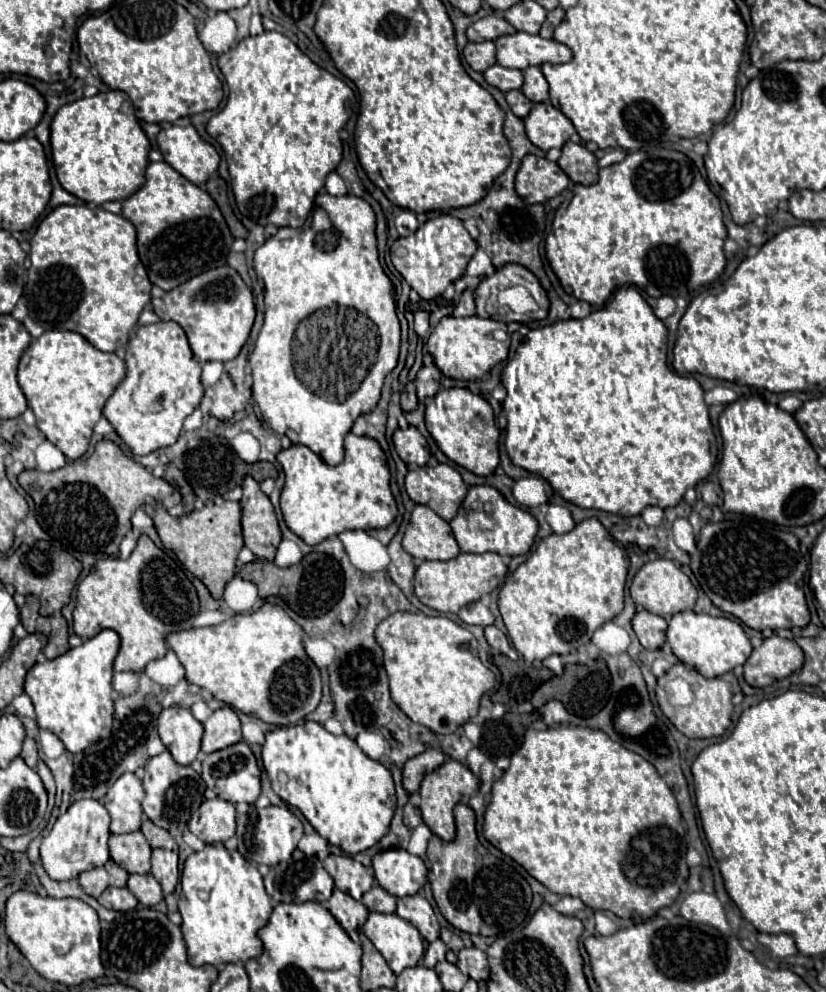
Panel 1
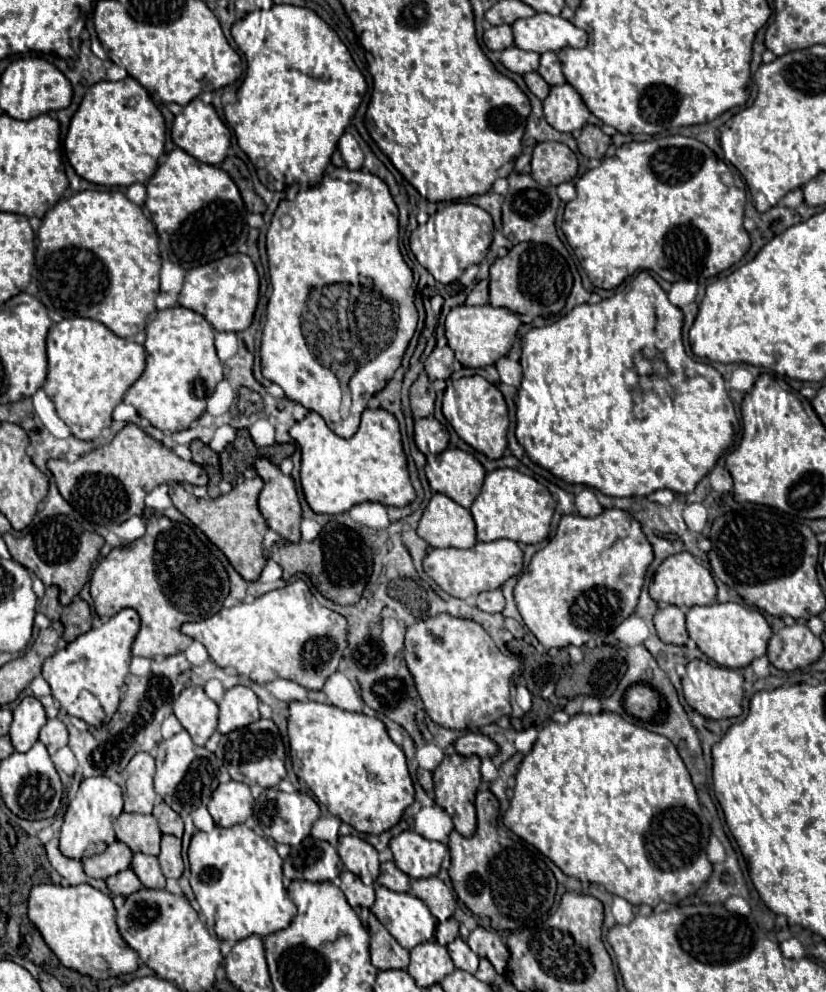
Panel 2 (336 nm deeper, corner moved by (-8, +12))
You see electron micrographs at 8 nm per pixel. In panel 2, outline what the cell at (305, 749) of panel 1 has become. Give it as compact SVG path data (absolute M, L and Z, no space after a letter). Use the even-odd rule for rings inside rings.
M292 702L290 704L290 716L288 716L288 742L290 742L290 760L292 760L294 774L300 780L306 782L306 786L312 790L312 794L318 798L318 802L328 808L330 814L334 814L342 822L350 824L358 832L364 832L364 834L382 834L382 832L386 832L388 828L392 828L394 824L398 824L398 820L402 818L404 810L414 802L414 786L412 786L412 780L410 780L410 774L408 774L406 756L404 756L402 748L396 746L390 740L390 736L386 734L386 726L378 718L370 718L366 714L356 714L356 712L346 712L346 710L340 710L336 706L320 704L320 702Z

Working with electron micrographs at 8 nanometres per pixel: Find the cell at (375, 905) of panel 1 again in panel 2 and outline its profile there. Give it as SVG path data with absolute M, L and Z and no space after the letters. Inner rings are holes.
M394 862L380 864L380 876L376 882L380 886L386 886L388 890L394 890L394 892L408 892L410 890L410 878L400 868L396 868Z

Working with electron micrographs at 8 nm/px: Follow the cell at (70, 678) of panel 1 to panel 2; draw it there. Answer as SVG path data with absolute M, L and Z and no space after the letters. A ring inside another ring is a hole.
M132 608L120 610L116 616L101 618L101 624L78 636L66 648L58 650L42 666L42 678L50 684L52 696L60 702L68 716L80 718L90 726L110 722L120 704L120 686L130 668L130 646L138 634L140 618Z

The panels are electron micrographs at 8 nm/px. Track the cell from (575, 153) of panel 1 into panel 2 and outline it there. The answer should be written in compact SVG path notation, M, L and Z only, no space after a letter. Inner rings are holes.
M584 126L578 136L578 150L586 158L602 158L610 146L610 136L606 136L598 126Z

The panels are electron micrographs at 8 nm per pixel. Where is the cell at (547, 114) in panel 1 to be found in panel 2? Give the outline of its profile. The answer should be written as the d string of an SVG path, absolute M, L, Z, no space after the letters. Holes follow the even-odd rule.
M552 86L548 98L542 102L546 122L558 132L572 132L586 124L590 112L580 94L570 86Z

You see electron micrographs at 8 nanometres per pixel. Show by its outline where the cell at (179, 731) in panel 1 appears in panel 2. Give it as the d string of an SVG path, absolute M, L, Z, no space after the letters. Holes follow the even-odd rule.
M198 686L180 692L174 702L174 716L198 746L204 746L218 726L218 706Z

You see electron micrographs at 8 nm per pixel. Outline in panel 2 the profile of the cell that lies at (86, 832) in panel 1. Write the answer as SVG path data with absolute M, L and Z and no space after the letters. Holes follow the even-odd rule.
M96 776L96 778L84 778L76 798L68 804L64 824L60 830L60 850L66 858L74 860L84 860L94 854L100 854L110 846L116 836L114 836L114 820L122 814L122 792L120 786L114 784L106 776Z

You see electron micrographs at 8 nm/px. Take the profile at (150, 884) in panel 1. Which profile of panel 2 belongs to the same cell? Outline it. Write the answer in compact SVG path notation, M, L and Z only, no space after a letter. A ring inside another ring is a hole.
M134 854L130 868L136 872L136 876L140 878L140 882L146 888L164 888L166 878L160 870L158 858L156 856L148 856L148 854Z

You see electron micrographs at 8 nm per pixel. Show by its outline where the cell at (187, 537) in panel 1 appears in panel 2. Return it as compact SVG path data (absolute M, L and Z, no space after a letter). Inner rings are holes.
M260 478L243 479L237 483L228 494L222 494L218 498L196 498L192 496L184 486L174 484L170 486L170 498L172 504L196 526L208 536L208 540L218 546L234 570L246 580L256 580L264 568L266 558L262 556L262 538L266 532L266 522L256 512L258 510L258 494L262 490Z

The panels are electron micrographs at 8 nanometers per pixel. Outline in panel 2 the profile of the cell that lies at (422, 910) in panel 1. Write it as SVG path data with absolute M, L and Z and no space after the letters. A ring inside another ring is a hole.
M436 876L422 878L422 880L412 880L410 894L420 898L440 922L444 922L446 918L450 918L454 914L456 898L450 892L450 888Z

